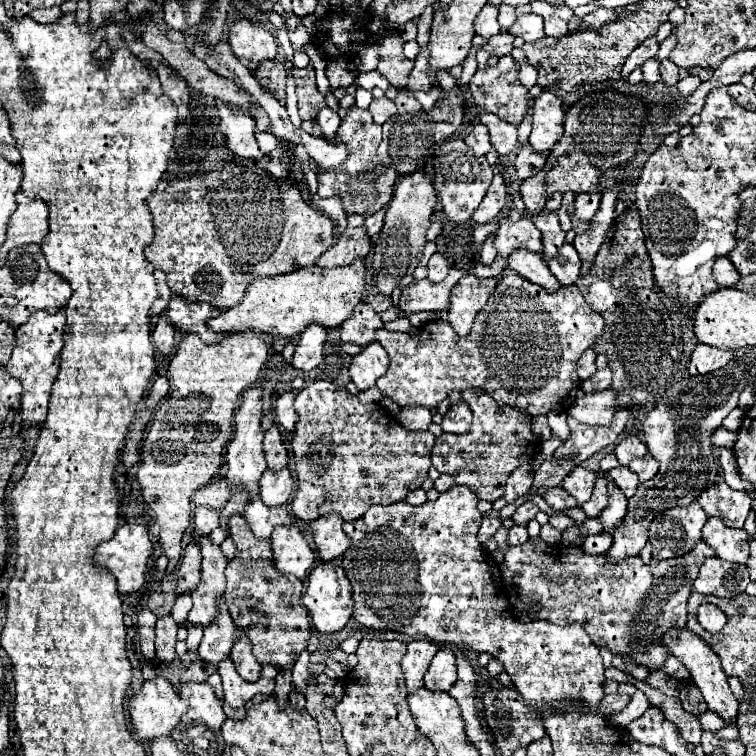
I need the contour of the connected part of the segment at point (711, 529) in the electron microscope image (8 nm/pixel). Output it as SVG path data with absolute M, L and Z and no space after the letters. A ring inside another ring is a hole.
M708 518L702 528L702 538L714 548L716 556L734 564L748 562L748 534L746 530L736 530L724 526L720 518Z

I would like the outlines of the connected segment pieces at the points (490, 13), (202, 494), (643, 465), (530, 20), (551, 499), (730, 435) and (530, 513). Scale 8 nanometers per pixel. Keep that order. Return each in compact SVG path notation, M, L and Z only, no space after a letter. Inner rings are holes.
M486 4L482 8L482 12L478 14L476 22L474 22L474 30L478 36L484 36L484 38L490 38L494 34L500 32L500 26L498 26L498 8L492 6L492 4Z
M216 480L210 486L206 486L194 494L196 506L206 506L212 510L222 510L228 500L230 500L230 490L228 490L226 480Z
M646 454L644 458L632 460L632 462L628 464L628 468L638 474L640 482L646 482L646 480L650 480L650 478L656 476L656 472L658 472L658 462L656 462L650 454Z
M522 14L516 18L516 22L508 28L510 34L524 38L526 42L536 42L540 36L544 36L542 16L536 14Z
M548 488L548 492L544 492L542 498L544 498L544 500L548 502L548 506L552 506L554 510L564 510L564 508L578 506L578 502L576 502L572 496L568 496L562 488Z
M721 426L712 434L711 442L717 447L723 446L732 449L735 442L735 433L726 430Z
M526 500L524 504L520 504L520 506L516 508L512 520L514 520L514 524L518 524L518 526L526 526L530 520L534 520L536 514L538 514L538 506L536 506L534 502Z

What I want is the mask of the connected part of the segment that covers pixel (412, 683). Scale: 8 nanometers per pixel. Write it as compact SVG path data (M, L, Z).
M414 640L408 644L408 652L402 658L402 672L408 692L416 692L422 688L422 676L436 652L438 646L430 640Z

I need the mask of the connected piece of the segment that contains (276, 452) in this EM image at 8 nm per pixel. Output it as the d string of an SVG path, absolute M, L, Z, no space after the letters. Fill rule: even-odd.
M272 426L266 434L264 434L264 456L266 456L266 464L268 470L282 470L288 464L288 452L282 444L280 432L276 426Z

